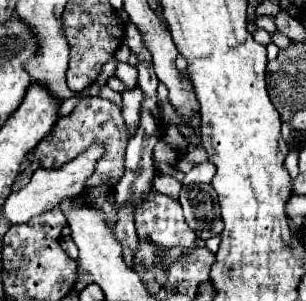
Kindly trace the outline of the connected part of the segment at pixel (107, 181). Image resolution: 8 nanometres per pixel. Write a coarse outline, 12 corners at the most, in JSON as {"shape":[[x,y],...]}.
{"shape":[[84,97],[26,165],[56,169],[102,145],[86,187],[116,187],[134,133],[116,103]]}

